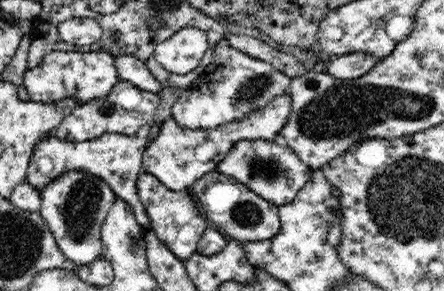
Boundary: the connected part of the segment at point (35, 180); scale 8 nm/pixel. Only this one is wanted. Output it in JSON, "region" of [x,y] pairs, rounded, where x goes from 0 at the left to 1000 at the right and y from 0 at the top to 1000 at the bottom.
{"region":[[[331,423],[304,460],[239,457],[185,488],[142,485],[124,464],[110,464],[79,505],[74,536],[68,540],[61,629],[74,636],[92,663],[106,636],[115,636],[115,622],[128,622],[133,608],[151,595],[214,601],[250,643],[268,687],[282,691],[295,711],[311,770],[331,794],[340,787],[336,746],[311,677],[309,629],[313,601],[322,591],[320,540],[333,495],[340,440],[342,426]]]}

